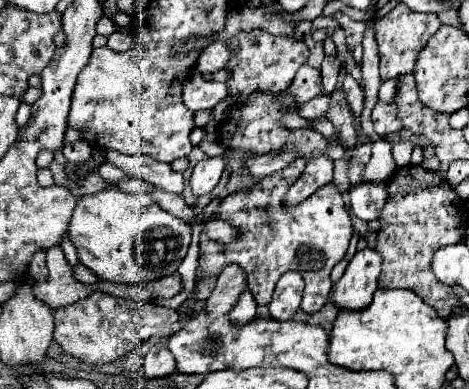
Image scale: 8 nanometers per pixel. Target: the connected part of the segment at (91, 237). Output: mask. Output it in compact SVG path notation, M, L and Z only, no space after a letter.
M109 187L77 201L69 223L69 237L77 245L79 263L91 269L99 279L145 285L177 271L187 255L191 229L155 205L151 195L121 193L115 187Z

